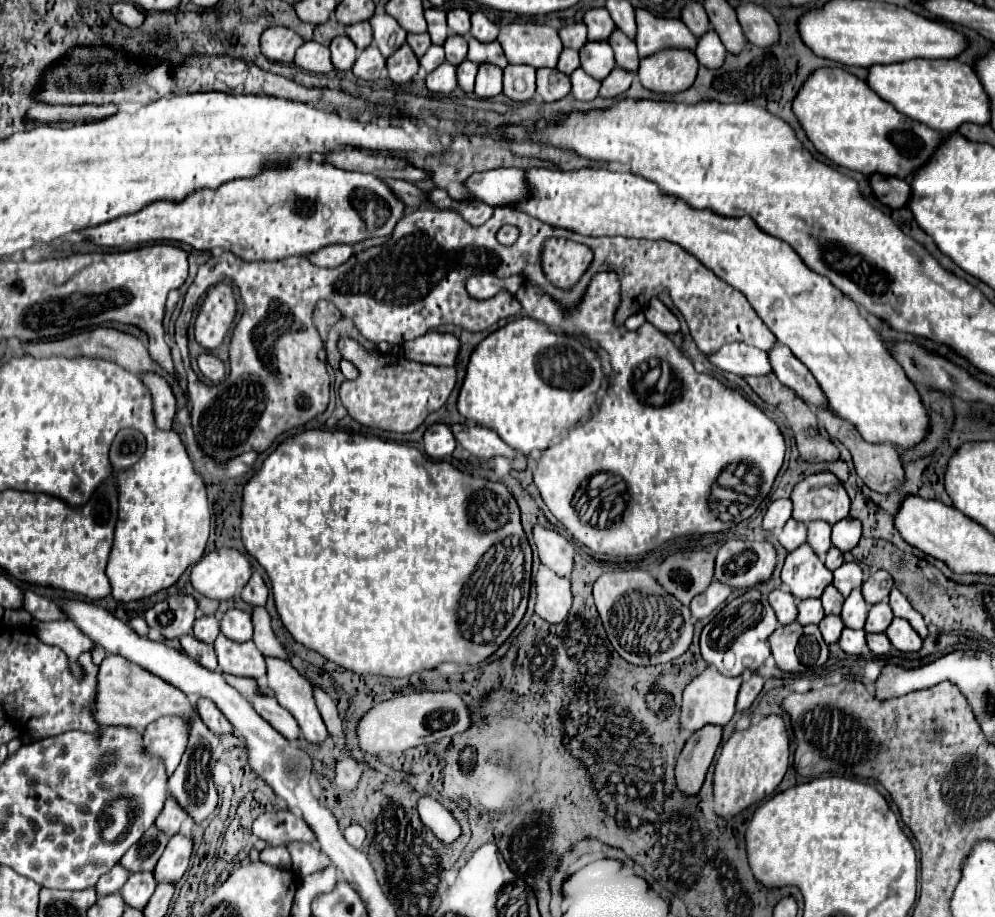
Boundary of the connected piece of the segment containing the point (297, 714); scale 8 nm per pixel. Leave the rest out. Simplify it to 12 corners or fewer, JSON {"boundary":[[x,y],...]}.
{"boundary":[[266,657],[268,689],[298,721],[302,737],[328,731],[314,687],[286,659]]}

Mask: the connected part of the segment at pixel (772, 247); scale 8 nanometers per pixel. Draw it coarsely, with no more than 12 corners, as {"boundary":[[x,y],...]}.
{"boundary":[[604,167],[508,205],[668,239],[750,305],[868,443],[930,417],[858,305],[788,243]]}

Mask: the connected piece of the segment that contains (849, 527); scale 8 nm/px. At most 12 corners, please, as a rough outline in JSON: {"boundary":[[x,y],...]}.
{"boundary":[[846,517],[832,527],[832,545],[852,551],[860,521]]}

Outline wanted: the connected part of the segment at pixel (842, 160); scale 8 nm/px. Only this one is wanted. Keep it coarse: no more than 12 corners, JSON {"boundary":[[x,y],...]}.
{"boundary":[[840,67],[812,71],[792,109],[818,153],[908,179],[942,133]]}

